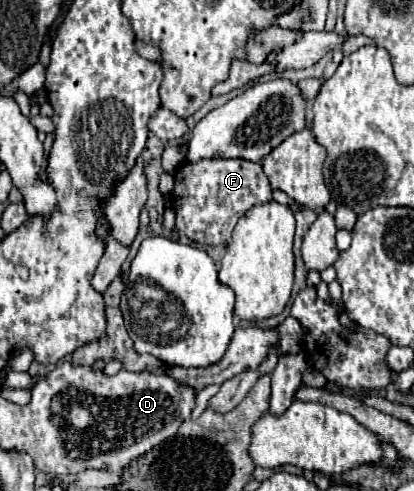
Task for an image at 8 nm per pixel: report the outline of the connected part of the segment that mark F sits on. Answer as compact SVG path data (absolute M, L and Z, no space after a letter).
M204 158L202 162L178 166L172 198L176 230L200 246L216 246L230 242L232 230L246 210L272 200L272 188L258 162L242 158Z

